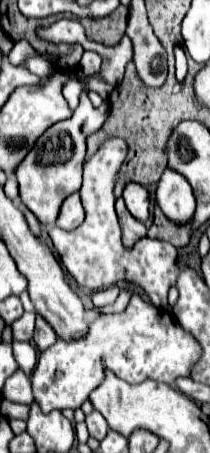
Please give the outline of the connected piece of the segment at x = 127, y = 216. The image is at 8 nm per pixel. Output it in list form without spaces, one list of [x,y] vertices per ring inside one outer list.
[[[117,199],[115,209],[117,209],[117,217],[119,217],[119,223],[121,223],[121,229],[123,229],[123,245],[131,247],[141,237],[147,235],[147,227],[141,221],[135,221],[135,217],[131,217],[131,213],[127,211],[123,199]]]

